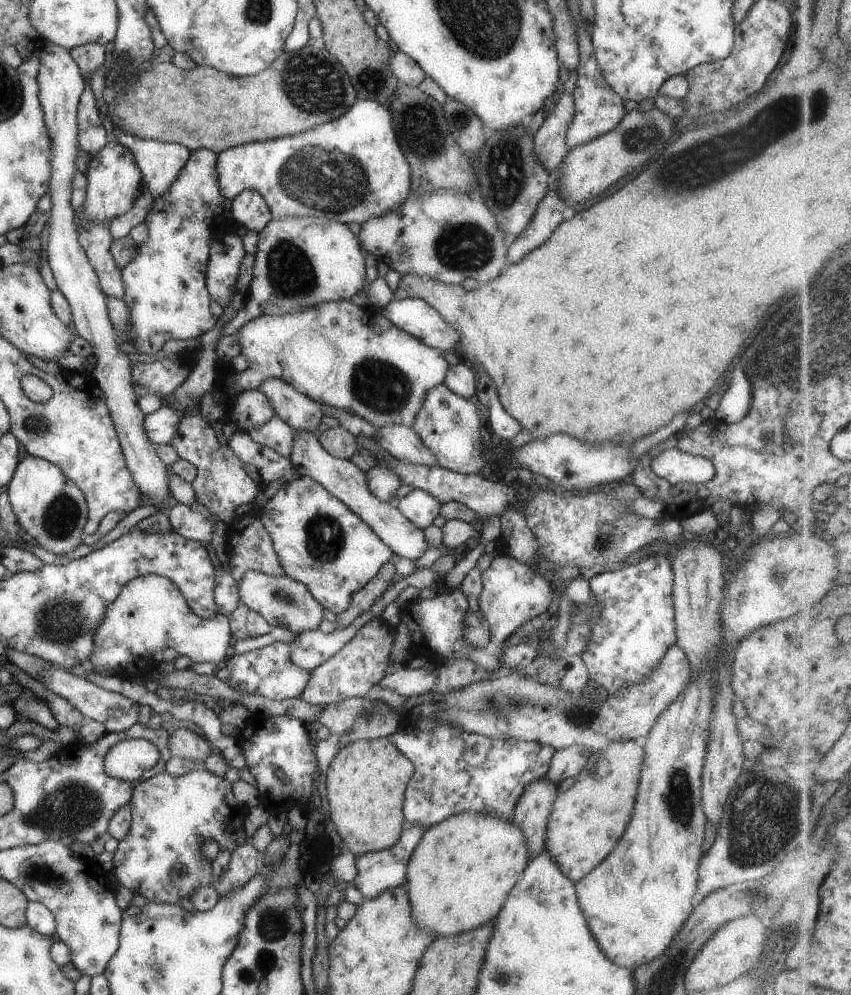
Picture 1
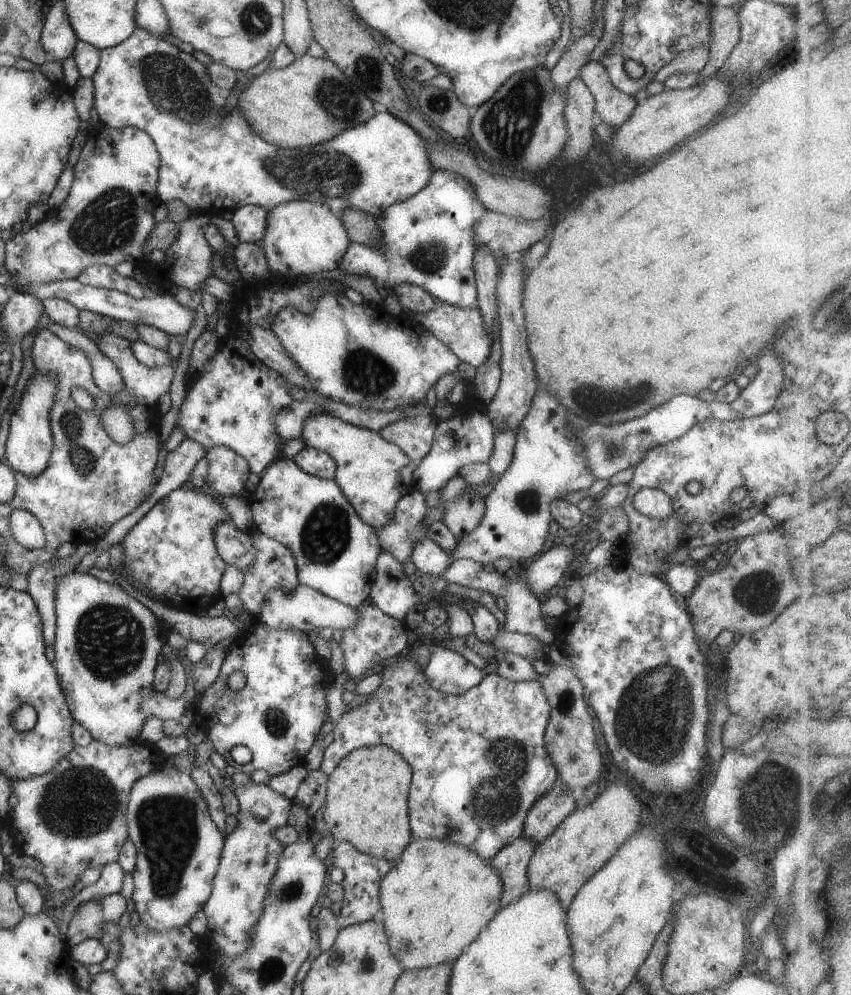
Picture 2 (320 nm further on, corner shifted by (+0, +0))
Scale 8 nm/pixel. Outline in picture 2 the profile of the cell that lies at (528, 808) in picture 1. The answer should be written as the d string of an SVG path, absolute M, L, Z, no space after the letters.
M524 837L503 846L489 860L492 869L499 875L503 890L500 906L507 906L528 891L526 875L528 862L535 844Z

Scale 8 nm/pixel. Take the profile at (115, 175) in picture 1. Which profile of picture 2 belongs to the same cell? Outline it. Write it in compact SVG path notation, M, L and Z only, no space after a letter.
M89 125L73 168L74 178L67 197L59 207L48 210L42 220L32 224L27 232L17 233L4 244L3 265L8 275L17 280L14 289L75 279L85 267L91 265L114 267L124 260L132 264L143 260L145 239L156 223L152 212L161 202L156 191L158 166L158 152L147 132L132 126L107 128Z

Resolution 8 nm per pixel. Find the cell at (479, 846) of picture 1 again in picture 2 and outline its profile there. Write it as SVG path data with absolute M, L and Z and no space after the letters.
M412 839L412 841L403 849L403 852L395 860L395 864L382 876L378 886L378 903L380 904L379 919L384 928L387 937L388 947L395 960L399 962L403 971L413 971L424 969L425 967L434 967L441 963L453 963L456 958L464 951L466 946L473 942L473 939L483 930L484 926L498 912L501 900L503 885L499 875L492 869L489 860L483 860L478 854L467 850L460 844L449 842L445 839Z

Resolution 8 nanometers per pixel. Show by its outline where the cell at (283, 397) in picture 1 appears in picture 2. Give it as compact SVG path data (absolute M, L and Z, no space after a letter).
M314 412L303 421L299 438L308 447L326 452L335 461L332 479L357 516L375 530L392 517L399 498L414 489L412 472L416 462L409 460L398 446L383 440L378 432L343 422L329 414Z

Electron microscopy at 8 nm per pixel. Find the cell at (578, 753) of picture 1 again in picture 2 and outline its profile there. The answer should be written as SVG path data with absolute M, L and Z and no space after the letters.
M560 779L552 784L550 790L541 795L526 812L523 830L521 837L528 841L532 841L535 845L543 842L558 825L560 820L563 820L573 809L575 809L575 801L577 795L574 792L567 791L561 784Z

